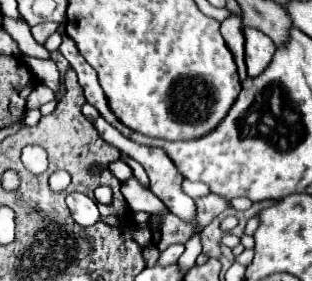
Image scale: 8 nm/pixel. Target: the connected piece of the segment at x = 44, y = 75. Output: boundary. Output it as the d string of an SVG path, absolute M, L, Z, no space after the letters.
M24 57L26 65L32 69L32 73L44 83L48 85L54 93L60 91L62 81L60 81L60 71L56 67L54 61L44 61L44 59L36 59L36 57Z

